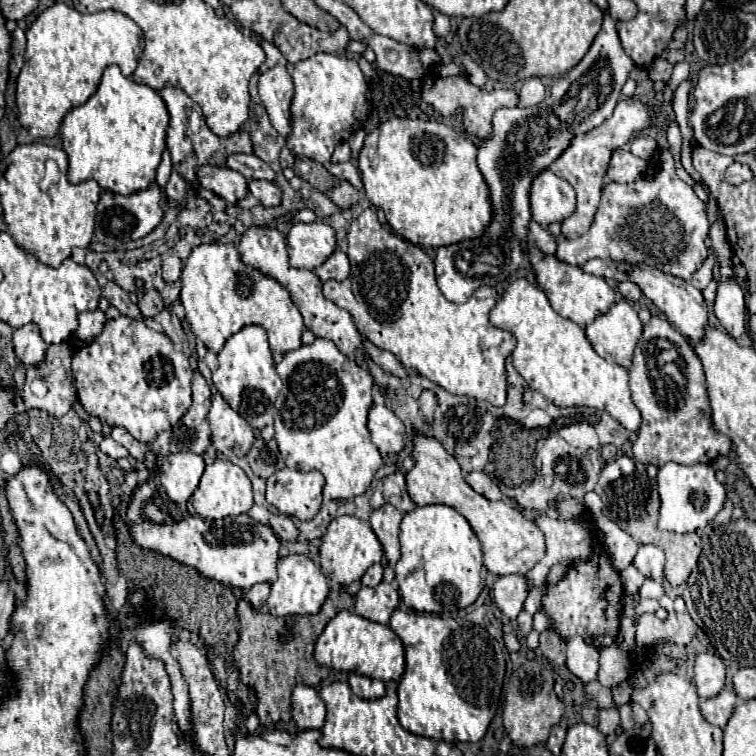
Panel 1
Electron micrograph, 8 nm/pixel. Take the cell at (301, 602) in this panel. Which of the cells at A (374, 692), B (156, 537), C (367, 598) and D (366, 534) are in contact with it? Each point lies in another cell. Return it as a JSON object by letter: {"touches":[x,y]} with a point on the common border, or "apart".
{"A":"apart","B":{"touches":[276,570]},"C":"apart","D":{"touches":[325,573]}}

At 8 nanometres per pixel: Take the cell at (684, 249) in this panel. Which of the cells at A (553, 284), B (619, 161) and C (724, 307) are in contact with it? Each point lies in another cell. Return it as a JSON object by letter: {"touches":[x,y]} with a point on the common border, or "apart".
{"A":{"touches":[566,261]},"B":{"touches":[629,182]},"C":"apart"}

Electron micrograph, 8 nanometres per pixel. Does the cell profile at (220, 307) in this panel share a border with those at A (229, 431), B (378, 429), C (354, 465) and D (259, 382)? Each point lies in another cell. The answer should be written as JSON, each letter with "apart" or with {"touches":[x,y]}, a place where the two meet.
{"A":"apart","B":"apart","C":{"touches":[293,349]},"D":{"touches":[243,327]}}

